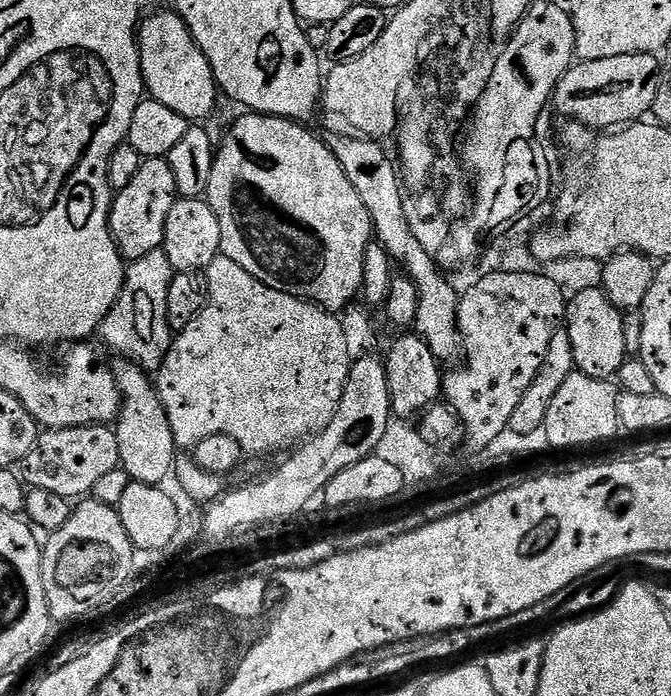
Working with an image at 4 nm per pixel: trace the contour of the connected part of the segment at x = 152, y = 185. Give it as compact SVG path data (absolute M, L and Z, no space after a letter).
M148 158L143 161L134 174L130 186L115 193L112 201L112 212L108 215L108 225L116 245L120 247L120 255L129 261L142 258L164 242L166 218L170 218L170 210L178 199L174 170L170 170L167 159Z

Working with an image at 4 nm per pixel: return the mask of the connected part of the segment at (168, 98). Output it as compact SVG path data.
M156 10L145 15L138 25L140 65L144 75L144 87L151 99L170 106L190 122L203 122L216 106L218 89L216 79L206 62L206 54L194 42L186 22L175 10Z

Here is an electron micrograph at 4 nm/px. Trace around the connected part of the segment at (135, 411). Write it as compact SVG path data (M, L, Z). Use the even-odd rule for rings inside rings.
M123 358L117 359L117 364L114 364L114 371L116 373L116 381L120 383L120 395L122 397L122 407L120 409L120 415L114 424L114 431L118 442L120 443L120 451L122 453L122 467L126 470L129 481L138 483L138 484L155 484L157 486L163 485L165 482L164 479L171 477L174 472L174 465L176 463L176 458L178 455L178 449L176 443L174 442L174 434L170 430L170 422L166 418L166 410L162 406L160 401L160 395L156 393L156 386L153 380L153 377L149 373L145 372L144 369L139 368L137 364L133 364L130 360L125 360Z

